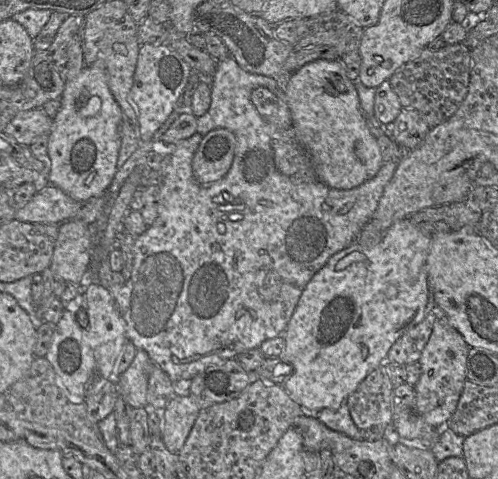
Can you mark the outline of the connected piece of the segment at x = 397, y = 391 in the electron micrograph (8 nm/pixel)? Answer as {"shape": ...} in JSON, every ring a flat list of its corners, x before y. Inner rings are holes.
{"shape":[[405,382,393,387,391,425,399,437,419,439,429,450,439,439,438,430,425,422,416,411,414,387]]}

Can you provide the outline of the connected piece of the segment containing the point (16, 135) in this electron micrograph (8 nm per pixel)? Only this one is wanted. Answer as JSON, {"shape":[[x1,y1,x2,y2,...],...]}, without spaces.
{"shape":[[36,108,18,113,3,132,19,144,30,146,38,136,49,134,52,124,53,119,42,108]]}

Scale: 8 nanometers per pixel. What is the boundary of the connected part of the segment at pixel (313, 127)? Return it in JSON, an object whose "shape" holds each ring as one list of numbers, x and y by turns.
{"shape":[[318,59,303,65,282,85,289,106,292,125,301,147,307,153,317,179,330,188,349,190,373,178,383,161,377,139,370,133,354,86,341,61]]}

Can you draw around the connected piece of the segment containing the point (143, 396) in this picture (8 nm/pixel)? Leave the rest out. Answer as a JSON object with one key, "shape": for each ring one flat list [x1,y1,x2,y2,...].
{"shape":[[137,350,136,356,118,381,118,397,121,395,132,407,145,407,147,403,148,376,153,362,148,354]]}

